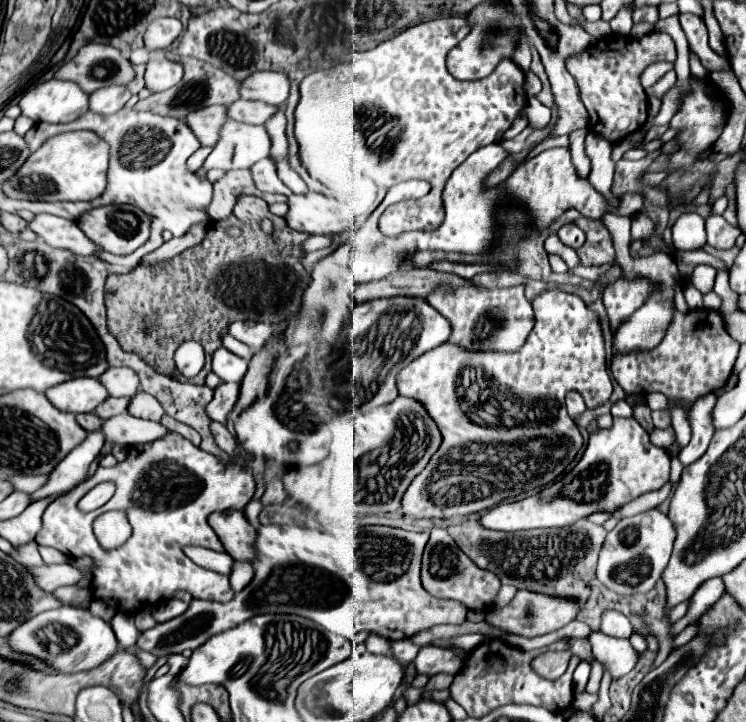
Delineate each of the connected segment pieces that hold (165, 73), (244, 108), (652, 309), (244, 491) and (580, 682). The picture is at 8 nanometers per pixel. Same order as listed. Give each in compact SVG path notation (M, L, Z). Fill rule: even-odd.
M149 60L145 68L145 86L151 92L163 92L175 86L183 76L183 66L173 60Z
M235 100L229 108L227 108L227 116L237 120L237 122L245 122L245 124L265 124L273 114L277 112L275 106L263 104L263 102L251 102L251 100Z
M605 214L601 218L605 222L605 226L609 228L609 232L613 234L615 240L615 250L617 250L617 264L623 270L623 278L625 280L635 280L635 278L645 278L649 282L655 284L655 290L649 294L649 298L645 300L645 304L635 310L629 318L625 318L619 328L615 330L613 336L613 352L615 354L625 354L625 352L647 352L653 350L655 346L659 346L659 342L663 340L669 324L671 324L671 312L675 312L675 288L681 280L681 274L677 270L677 262L673 256L665 254L665 252L657 252L653 256L645 256L645 258L633 258L629 254L629 242L631 242L631 234L629 234L629 226L631 226L631 218L627 216L617 216L617 214Z
M169 432L155 442L127 446L125 450L123 462L117 462L113 468L99 468L91 480L49 504L43 514L43 528L35 540L41 546L57 548L73 558L91 556L95 564L91 594L115 612L137 612L139 608L155 606L173 598L177 590L201 600L229 602L233 598L229 578L211 578L211 572L203 568L195 570L195 564L183 554L183 546L195 544L219 552L225 550L215 530L209 528L207 518L213 512L245 510L253 498L249 470L239 466L239 460L223 464L177 432ZM99 482L113 482L117 486L115 496L95 512L81 512L77 502ZM107 510L123 510L133 526L131 540L113 550L105 550L93 534L93 520Z
M585 660L575 668L575 672L573 672L575 694L585 692L585 686L587 686L587 680L589 680L589 672L591 672L591 666L589 666L589 662L585 662Z

